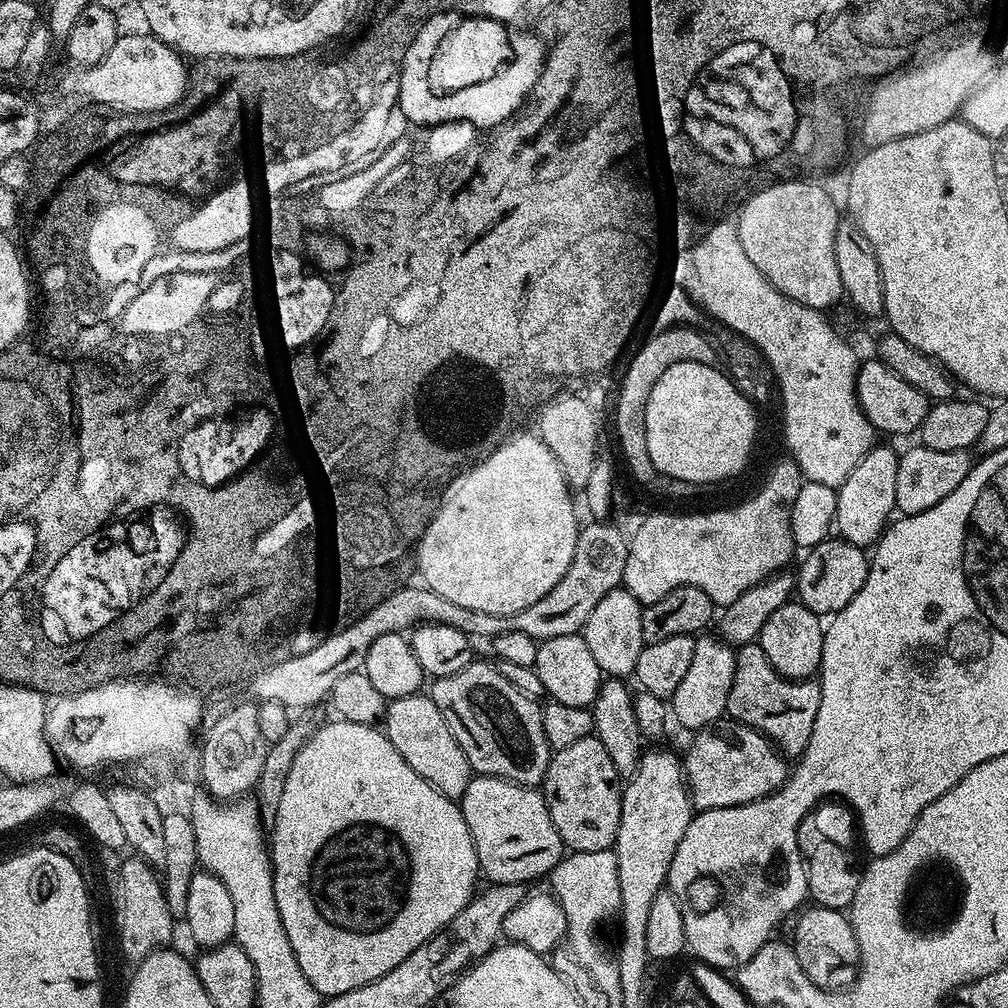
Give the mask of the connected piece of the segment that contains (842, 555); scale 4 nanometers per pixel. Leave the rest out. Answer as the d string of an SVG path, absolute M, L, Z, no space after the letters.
M829 538L823 540L817 548L807 549L805 556L808 557L801 562L800 572L795 575L799 603L821 618L841 612L850 602L850 598L854 598L854 594L862 590L862 582L866 582L869 553L845 540Z

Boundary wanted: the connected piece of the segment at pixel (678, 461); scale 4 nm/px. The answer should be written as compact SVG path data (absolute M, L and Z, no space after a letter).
M677 362L654 384L645 406L646 445L661 477L703 486L728 480L747 466L756 444L753 401L718 369L702 362Z

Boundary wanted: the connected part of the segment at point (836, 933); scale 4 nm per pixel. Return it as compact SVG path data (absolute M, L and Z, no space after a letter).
M808 906L795 920L796 933L790 937L790 943L796 949L800 969L806 974L806 978L810 978L810 982L814 982L814 986L819 988L847 989L848 985L856 981L856 974L860 971L858 938L852 929L851 919L839 908Z

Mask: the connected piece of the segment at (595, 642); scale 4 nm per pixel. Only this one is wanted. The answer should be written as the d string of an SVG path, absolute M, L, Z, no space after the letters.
M621 586L606 594L590 614L582 629L582 635L603 675L626 678L635 673L638 656L645 646L642 638L643 609L643 605Z

